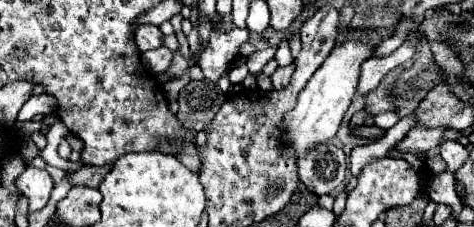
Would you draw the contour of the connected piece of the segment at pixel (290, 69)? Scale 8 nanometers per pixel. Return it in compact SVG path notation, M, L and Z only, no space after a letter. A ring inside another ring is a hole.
M288 65L288 67L278 67L272 75L272 85L274 85L274 91L280 91L284 85L290 83L290 77L294 73L294 65Z

